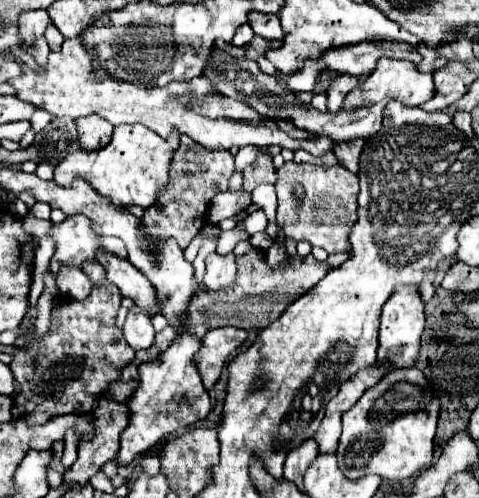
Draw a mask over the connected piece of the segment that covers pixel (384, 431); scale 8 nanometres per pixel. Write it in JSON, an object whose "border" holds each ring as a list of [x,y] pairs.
{"border":[[[418,368],[388,372],[380,384],[368,388],[342,416],[344,430],[336,456],[346,478],[354,480],[364,474],[378,474],[384,480],[400,482],[430,468],[440,396],[438,392],[422,390],[420,382],[424,382],[424,374]]]}

